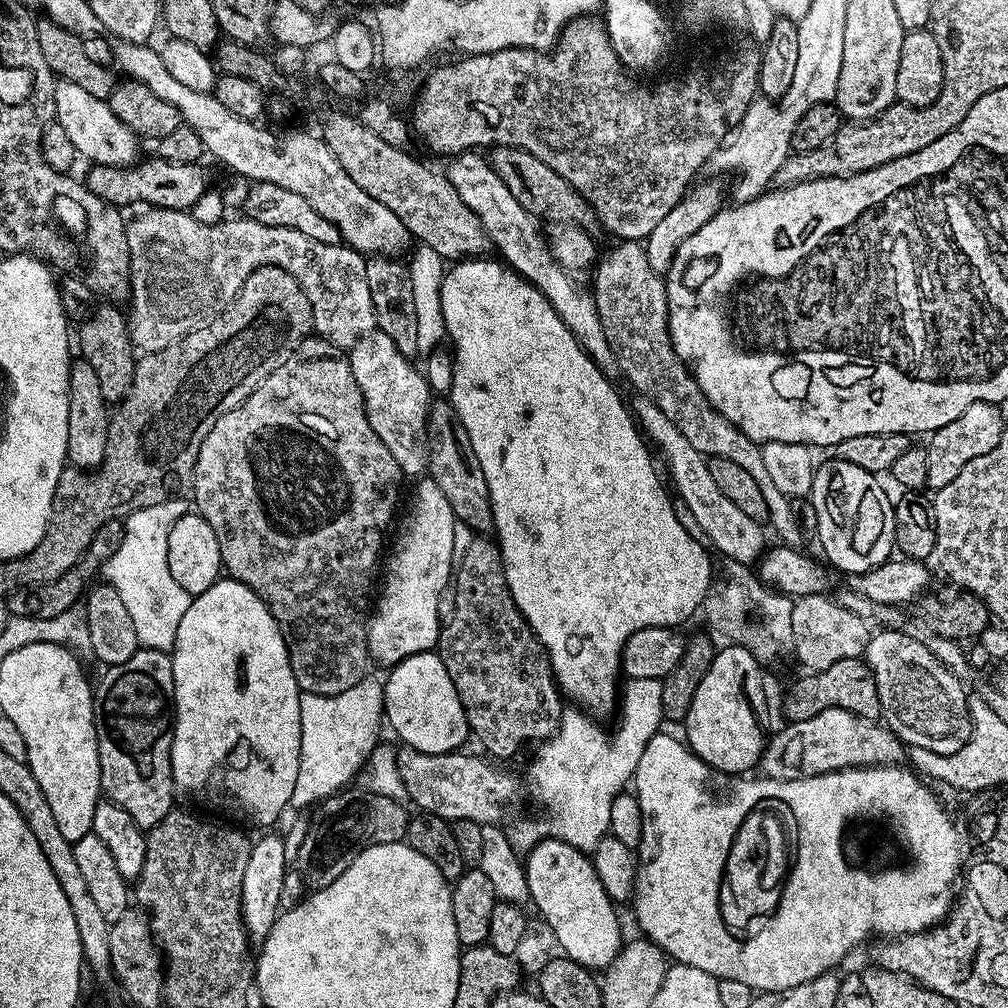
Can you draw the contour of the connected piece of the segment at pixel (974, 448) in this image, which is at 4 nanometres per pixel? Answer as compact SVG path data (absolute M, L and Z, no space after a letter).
M983 400L974 402L954 418L954 422L946 422L938 431L931 433L930 442L927 441L926 447L926 478L928 479L927 487L935 490L946 486L946 482L954 482L958 478L966 462L974 462L974 458L986 454L989 450L994 450L1006 430L1004 416L1001 405L991 404Z

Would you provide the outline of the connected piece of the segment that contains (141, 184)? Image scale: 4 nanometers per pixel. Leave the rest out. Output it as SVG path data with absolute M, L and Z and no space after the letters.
M158 154L153 155L153 160L143 160L127 168L115 168L110 164L92 164L86 177L88 188L106 202L117 206L132 204L135 200L145 200L145 205L154 208L180 211L191 210L198 198L210 191L208 172L203 168L203 163L170 162L163 160Z

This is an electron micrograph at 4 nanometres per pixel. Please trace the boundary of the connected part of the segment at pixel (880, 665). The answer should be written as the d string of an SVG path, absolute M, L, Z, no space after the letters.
M880 630L873 640L867 641L862 653L872 676L876 679L880 716L883 723L895 732L897 738L905 745L920 746L926 750L936 751L940 755L950 755L962 747L969 737L970 719L968 714L969 693L964 692L961 677L955 676L949 668L922 642L910 638L902 630Z

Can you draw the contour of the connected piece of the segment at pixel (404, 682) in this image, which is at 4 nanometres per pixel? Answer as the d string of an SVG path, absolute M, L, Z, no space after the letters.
M435 651L414 654L391 665L389 672L392 673L388 680L383 681L384 714L387 727L389 724L396 731L401 740L399 743L426 754L446 754L463 749L464 739L470 736L468 719L462 698L458 698L458 690L454 690L454 682L450 682L442 658Z

